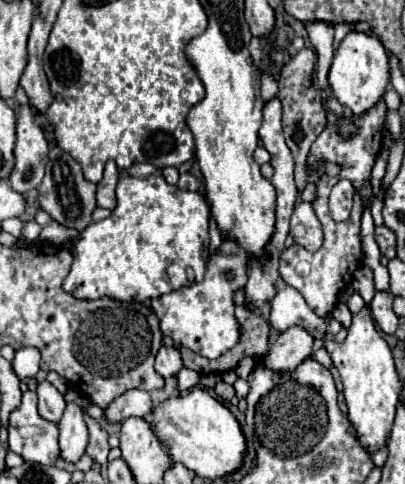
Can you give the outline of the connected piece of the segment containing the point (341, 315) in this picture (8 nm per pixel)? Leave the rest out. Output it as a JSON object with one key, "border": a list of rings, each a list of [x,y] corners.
{"border":[[[338,303],[333,311],[332,318],[339,321],[343,327],[349,328],[352,323],[352,314],[345,303]]]}

